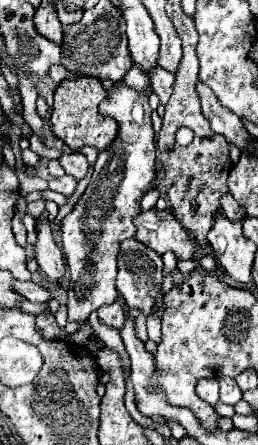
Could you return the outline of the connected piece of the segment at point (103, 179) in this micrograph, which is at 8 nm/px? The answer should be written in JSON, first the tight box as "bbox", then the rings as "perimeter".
{"bbox":[59,82,157,322],"perimeter":[[[119,82],[107,90],[107,98],[99,104],[99,112],[103,116],[111,116],[113,120],[117,120],[119,132],[117,132],[117,138],[107,146],[107,150],[99,152],[97,162],[95,162],[95,172],[91,176],[91,182],[89,182],[85,194],[81,196],[81,200],[73,208],[73,212],[61,220],[61,226],[59,226],[61,236],[63,236],[63,250],[65,250],[69,272],[71,272],[71,288],[69,288],[69,302],[67,302],[67,308],[69,308],[67,320],[69,322],[85,322],[91,316],[91,312],[95,312],[97,308],[101,308],[105,304],[113,304],[119,298],[119,292],[115,288],[119,244],[123,240],[135,236],[133,220],[141,212],[139,202],[141,202],[143,194],[149,190],[151,180],[155,178],[157,150],[155,150],[155,132],[151,126],[151,108],[147,102],[151,92],[153,92],[151,88],[147,88],[145,92],[137,92],[137,90],[129,88],[125,82]]]}

